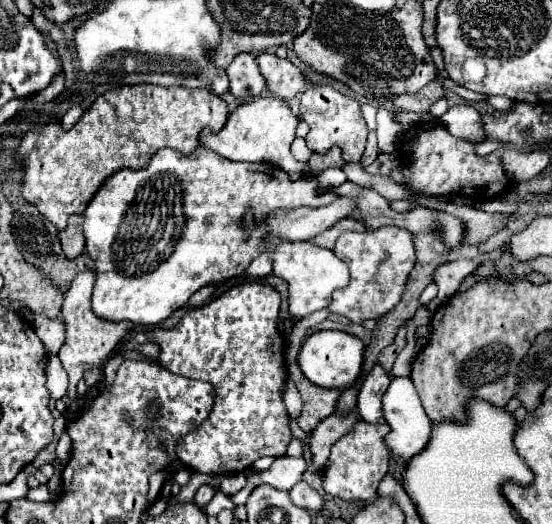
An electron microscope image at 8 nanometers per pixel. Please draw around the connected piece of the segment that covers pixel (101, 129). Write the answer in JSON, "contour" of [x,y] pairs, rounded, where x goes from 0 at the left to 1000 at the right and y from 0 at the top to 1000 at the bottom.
{"contour":[[[223,162],[208,174],[194,174],[150,216],[143,235],[129,250],[114,250],[111,235],[85,235],[56,246],[31,288],[45,338],[38,349],[38,368],[49,387],[63,391],[78,414],[85,414],[107,441],[121,433],[121,414],[132,406],[150,406],[165,376],[176,368],[179,353],[201,330],[216,323],[255,323],[266,307],[295,281],[310,281],[332,296],[342,296],[361,281],[361,258],[371,242],[382,250],[400,250],[411,235],[411,197],[382,181],[375,170],[339,170],[339,166],[284,166],[284,162]]]}

